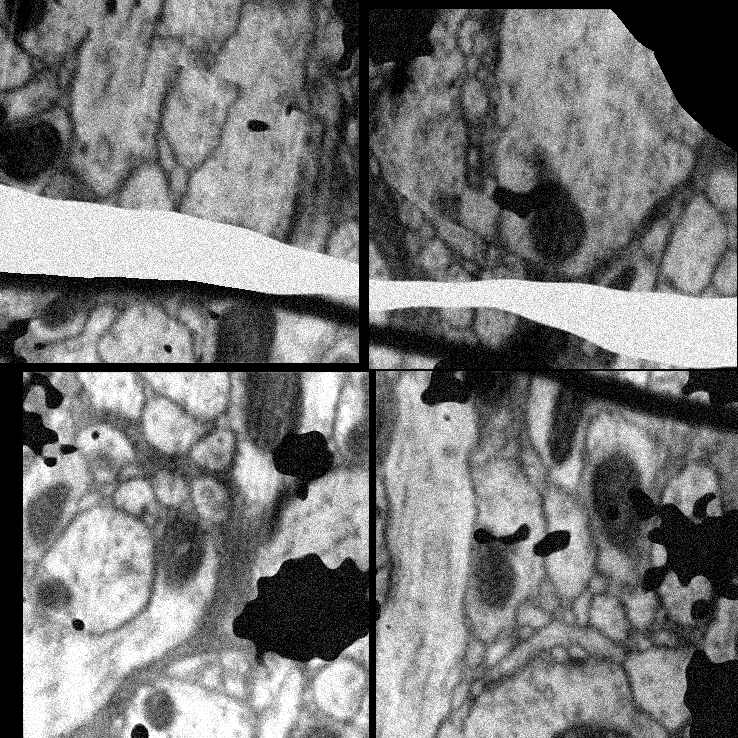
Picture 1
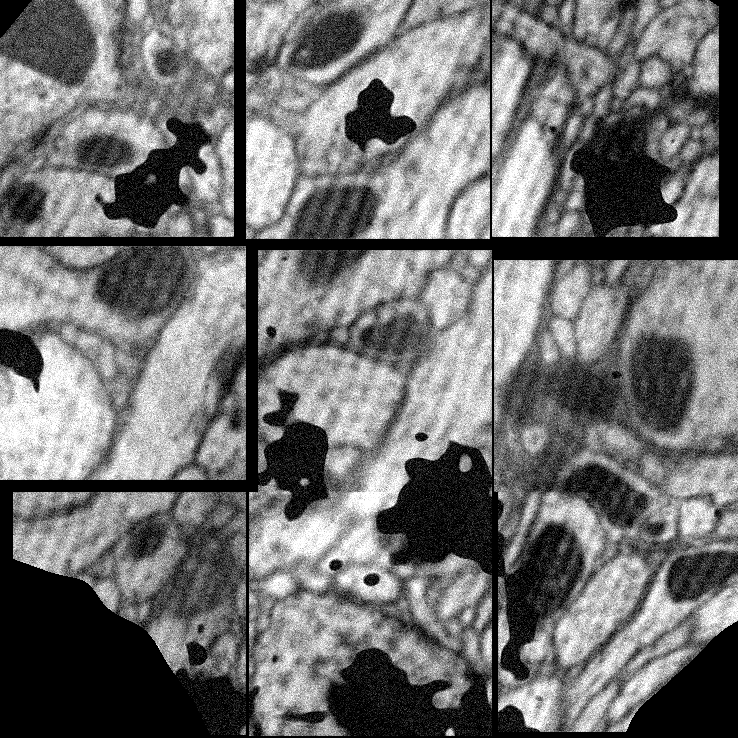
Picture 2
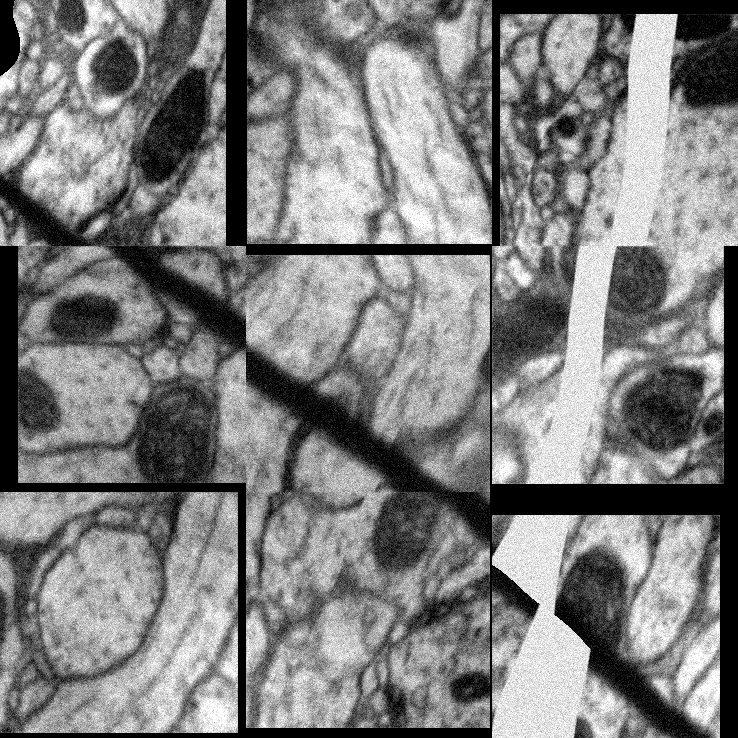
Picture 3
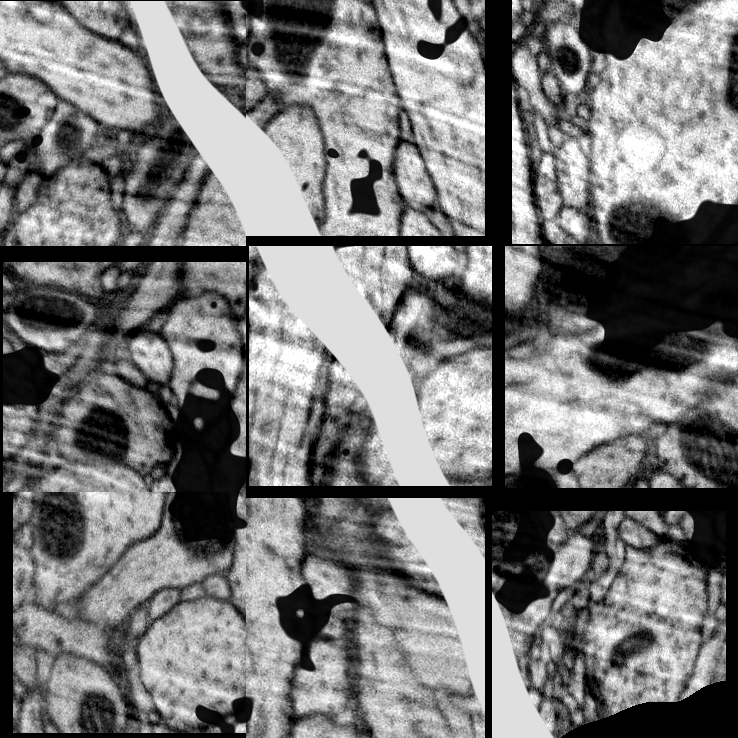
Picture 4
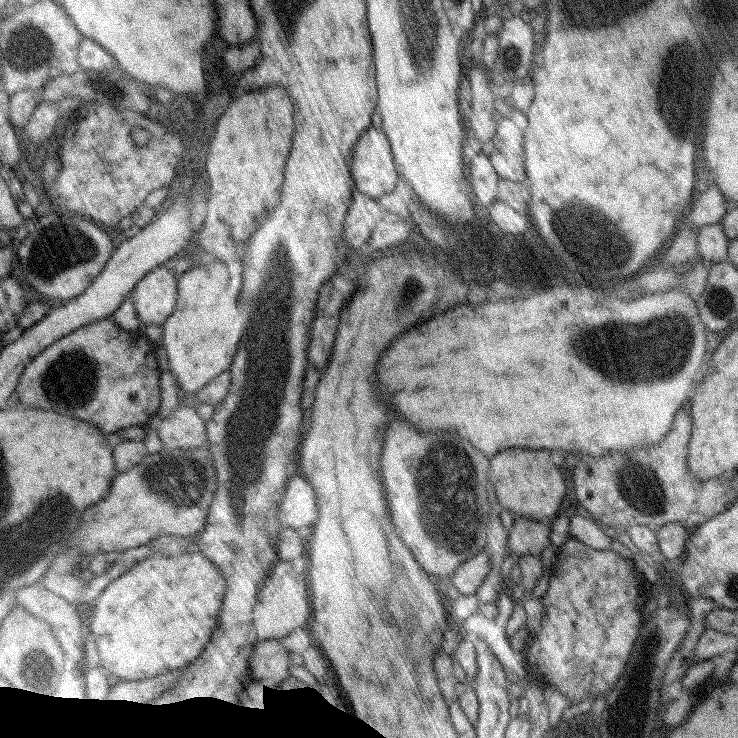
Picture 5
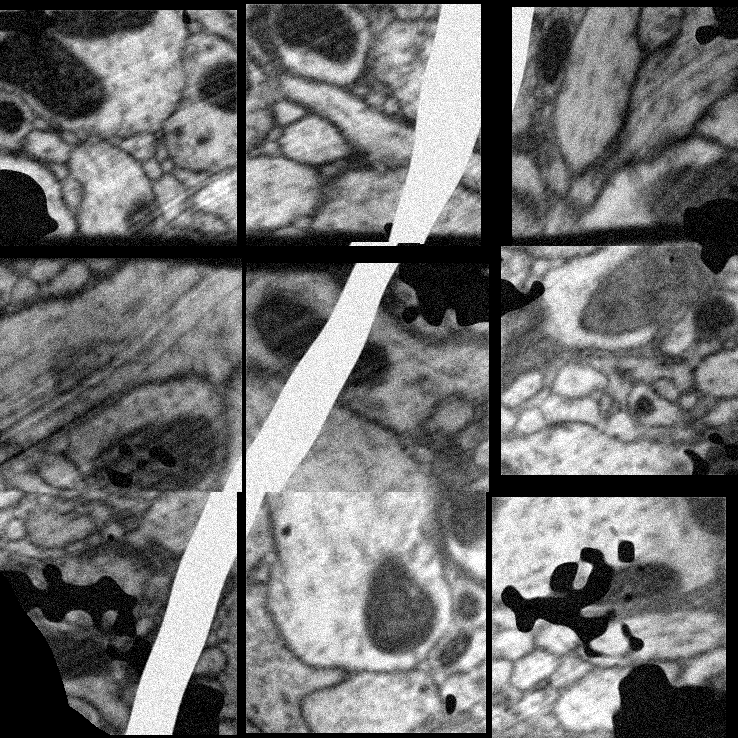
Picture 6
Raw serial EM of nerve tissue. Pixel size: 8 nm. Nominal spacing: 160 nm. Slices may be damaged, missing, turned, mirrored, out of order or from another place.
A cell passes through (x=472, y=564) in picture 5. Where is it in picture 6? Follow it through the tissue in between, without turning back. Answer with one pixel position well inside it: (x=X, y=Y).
(x=56, y=471)

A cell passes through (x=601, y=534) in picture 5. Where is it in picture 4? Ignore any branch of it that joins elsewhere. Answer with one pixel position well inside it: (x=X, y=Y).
(x=632, y=532)

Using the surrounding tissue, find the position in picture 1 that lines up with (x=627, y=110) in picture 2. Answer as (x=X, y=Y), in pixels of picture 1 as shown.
(x=397, y=85)

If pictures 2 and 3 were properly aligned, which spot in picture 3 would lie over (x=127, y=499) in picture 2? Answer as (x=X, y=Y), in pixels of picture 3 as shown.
(x=186, y=647)

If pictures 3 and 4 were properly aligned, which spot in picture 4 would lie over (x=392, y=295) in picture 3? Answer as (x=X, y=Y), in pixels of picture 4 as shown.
(x=427, y=208)

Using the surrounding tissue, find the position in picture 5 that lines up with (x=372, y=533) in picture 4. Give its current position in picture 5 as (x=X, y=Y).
(x=357, y=460)

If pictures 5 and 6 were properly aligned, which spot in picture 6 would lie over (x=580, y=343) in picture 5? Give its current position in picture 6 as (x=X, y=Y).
(x=385, y=533)

